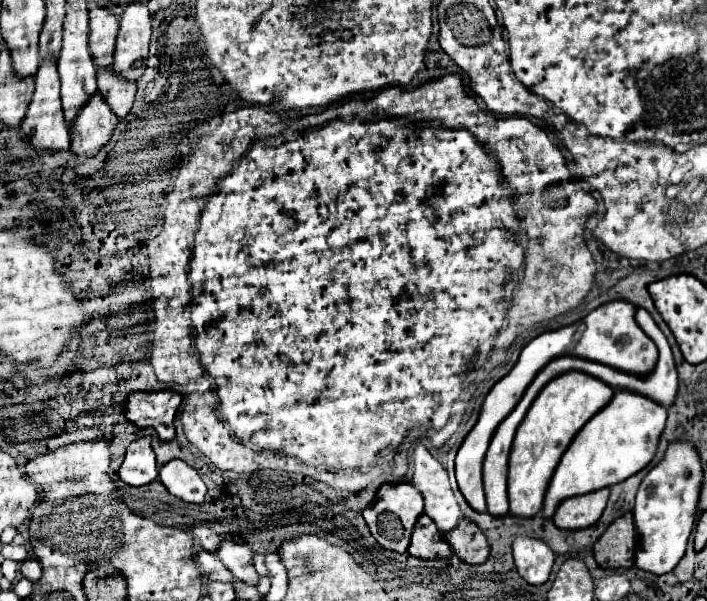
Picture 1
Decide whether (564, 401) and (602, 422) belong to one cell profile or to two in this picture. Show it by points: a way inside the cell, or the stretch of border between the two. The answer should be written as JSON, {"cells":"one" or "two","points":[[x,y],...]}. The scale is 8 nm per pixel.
{"cells":"two","points":[[549,484],[556,466],[560,463],[561,457],[576,437],[576,434],[600,410],[603,410],[610,403],[611,397],[614,397],[615,389]]}

